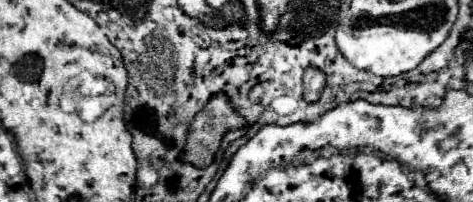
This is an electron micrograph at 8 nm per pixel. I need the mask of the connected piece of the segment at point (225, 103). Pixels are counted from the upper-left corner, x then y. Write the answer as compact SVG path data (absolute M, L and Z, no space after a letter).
M216 93L194 117L182 159L196 167L208 167L214 161L226 131L242 127L246 127L246 119L234 111L224 93Z

